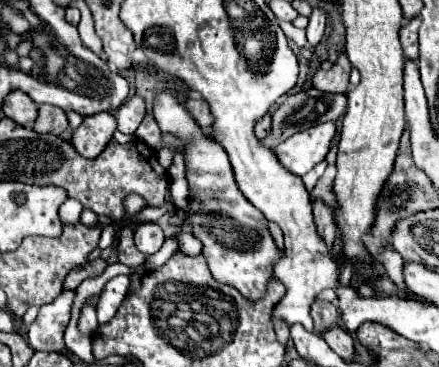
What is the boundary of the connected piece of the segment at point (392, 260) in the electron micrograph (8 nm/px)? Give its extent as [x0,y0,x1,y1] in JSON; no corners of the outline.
[379,251,407,291]

